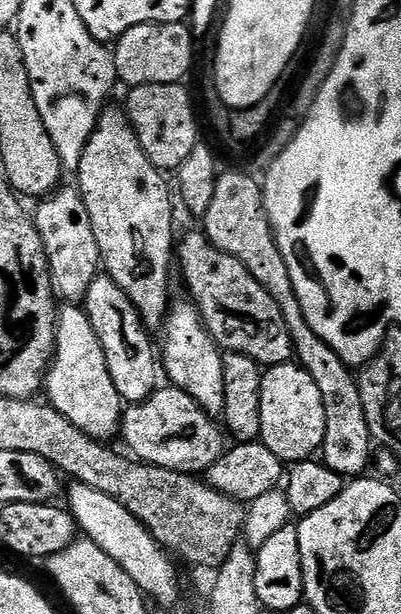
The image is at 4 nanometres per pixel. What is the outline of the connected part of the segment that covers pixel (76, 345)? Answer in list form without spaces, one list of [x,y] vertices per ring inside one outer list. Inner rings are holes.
[[[66,306],[59,311],[58,329],[54,339],[54,359],[50,362],[50,368],[46,371],[44,396],[51,408],[55,408],[72,426],[84,430],[94,440],[110,442],[119,435],[124,411],[124,401],[112,386],[112,374],[108,374],[108,362],[104,362],[104,346],[100,346],[100,338],[96,338],[96,330],[92,330],[90,317],[78,306]]]

